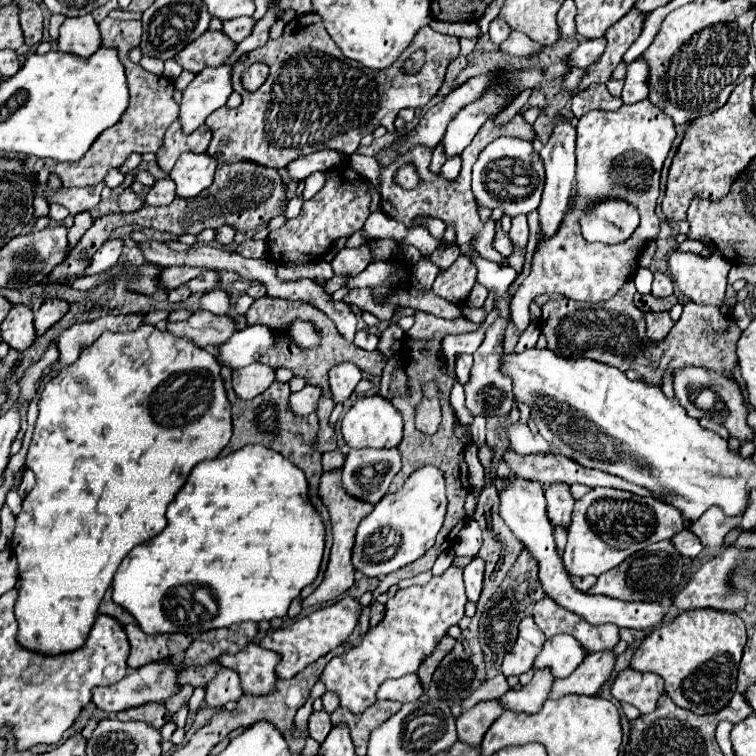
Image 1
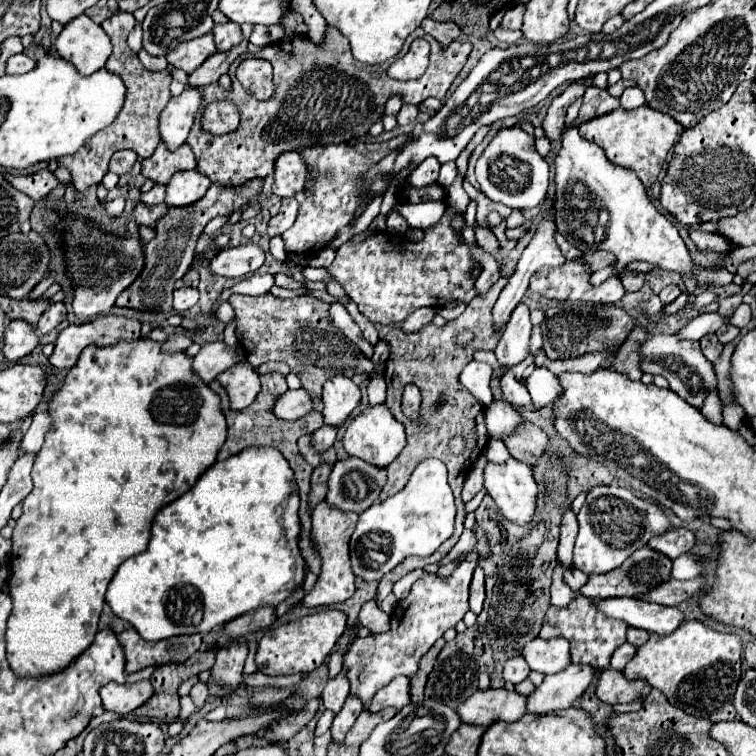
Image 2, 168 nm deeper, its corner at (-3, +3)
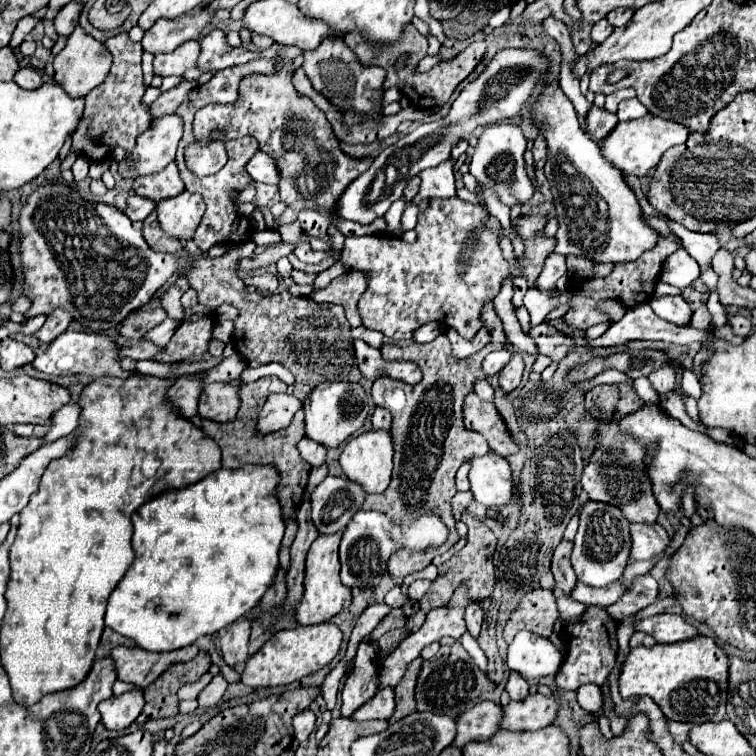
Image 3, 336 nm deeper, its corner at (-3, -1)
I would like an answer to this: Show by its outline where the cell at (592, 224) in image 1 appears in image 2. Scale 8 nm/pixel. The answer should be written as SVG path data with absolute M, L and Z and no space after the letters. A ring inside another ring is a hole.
M570 127L562 137L554 183L556 229L576 249L584 253L596 249L612 251L616 255L616 271L621 271L632 261L648 261L658 269L692 277L700 287L722 287L732 283L734 275L724 267L696 267L678 229L654 209L636 173L612 165L598 145L580 137L577 127Z

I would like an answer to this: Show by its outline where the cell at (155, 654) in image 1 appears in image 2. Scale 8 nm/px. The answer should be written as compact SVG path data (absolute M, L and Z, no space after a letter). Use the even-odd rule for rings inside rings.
M136 629L122 631L118 635L124 655L126 655L126 673L140 671L148 665L164 665L164 663L180 663L186 661L192 653L196 653L202 645L200 635L176 635L164 641L144 641Z

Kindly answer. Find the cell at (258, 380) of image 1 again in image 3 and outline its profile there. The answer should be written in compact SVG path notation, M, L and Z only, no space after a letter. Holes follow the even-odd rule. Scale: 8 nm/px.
M210 383L202 387L198 399L198 417L218 423L232 421L240 407L238 387L228 383Z

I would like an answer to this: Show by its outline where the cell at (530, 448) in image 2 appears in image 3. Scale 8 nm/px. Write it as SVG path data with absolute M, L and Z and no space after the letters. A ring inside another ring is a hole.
M474 393L464 397L464 427L484 435L490 449L502 457L518 451L518 445L510 439L504 421L500 419L494 405L476 397Z

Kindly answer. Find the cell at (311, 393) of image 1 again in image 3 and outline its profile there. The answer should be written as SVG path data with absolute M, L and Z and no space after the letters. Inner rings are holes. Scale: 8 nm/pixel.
M272 393L258 413L256 433L266 435L266 433L274 433L274 431L280 431L280 429L288 427L294 413L300 407L302 407L302 403L294 395L286 395L286 393L274 395Z

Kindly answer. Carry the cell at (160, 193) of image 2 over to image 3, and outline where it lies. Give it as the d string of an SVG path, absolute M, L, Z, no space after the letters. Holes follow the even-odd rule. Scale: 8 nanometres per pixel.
M136 195L128 197L126 203L128 205L126 205L124 213L128 215L130 221L144 221L150 215L150 211L154 211L154 207L156 207L152 201L148 201L144 197L136 197Z

